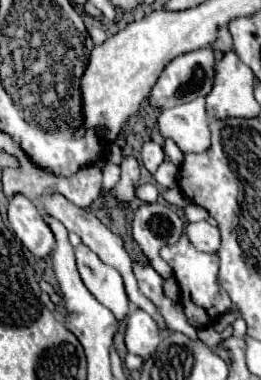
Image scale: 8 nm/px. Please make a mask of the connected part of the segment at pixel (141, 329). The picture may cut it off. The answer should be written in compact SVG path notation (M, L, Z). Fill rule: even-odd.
M131 309L125 319L125 347L129 353L149 357L161 343L161 331L153 317L141 309Z

